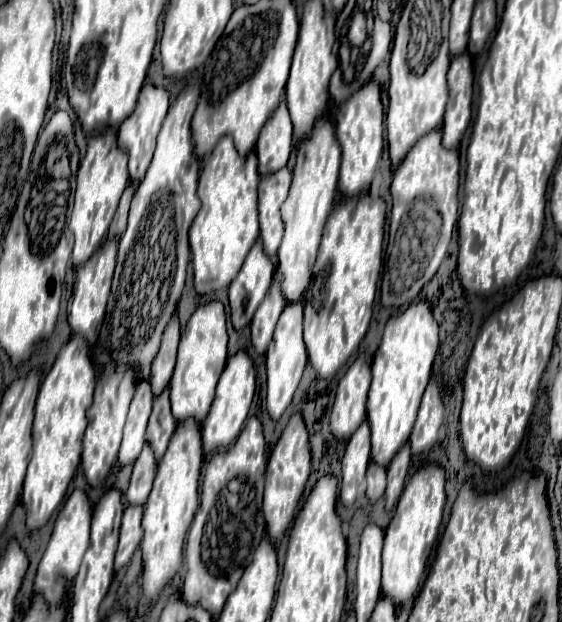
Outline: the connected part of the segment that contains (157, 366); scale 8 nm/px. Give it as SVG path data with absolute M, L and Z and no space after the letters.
M177 314L171 316L163 338L161 338L161 346L159 352L151 364L151 374L149 374L149 382L153 386L153 394L161 394L163 388L169 384L173 368L175 368L175 356L177 356L177 344L179 344L179 318Z

